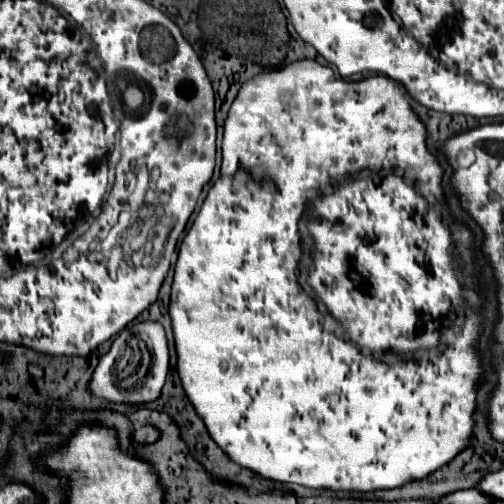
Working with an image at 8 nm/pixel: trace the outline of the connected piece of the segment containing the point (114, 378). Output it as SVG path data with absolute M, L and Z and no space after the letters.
M140 322L136 326L124 328L112 342L108 354L100 358L100 364L92 376L90 388L96 396L114 402L152 402L160 396L170 370L170 348L164 326L160 322Z

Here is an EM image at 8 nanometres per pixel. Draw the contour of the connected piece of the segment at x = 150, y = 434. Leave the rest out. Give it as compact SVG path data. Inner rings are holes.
M146 424L144 428L134 430L134 438L138 442L156 442L158 436L160 436L160 432L158 432L158 428L154 424Z

